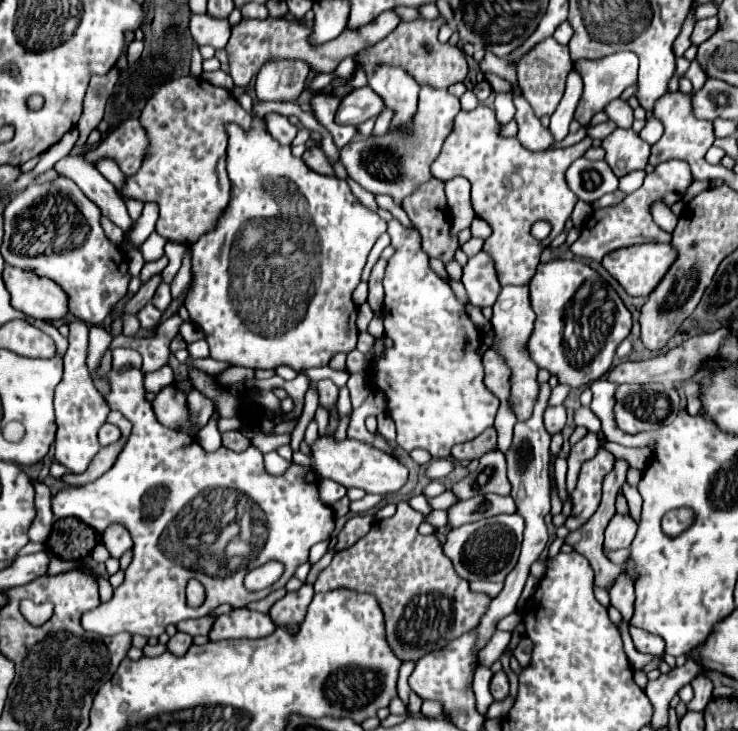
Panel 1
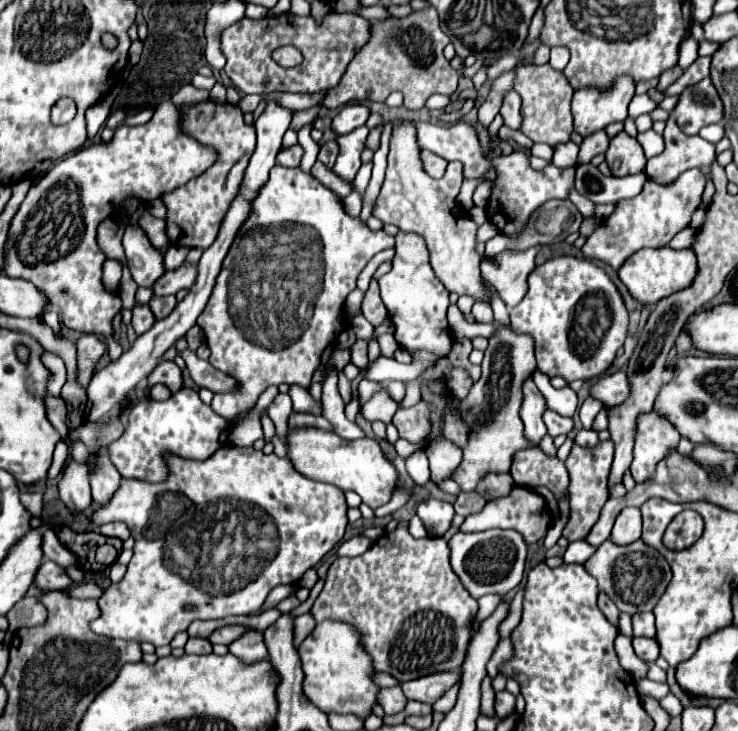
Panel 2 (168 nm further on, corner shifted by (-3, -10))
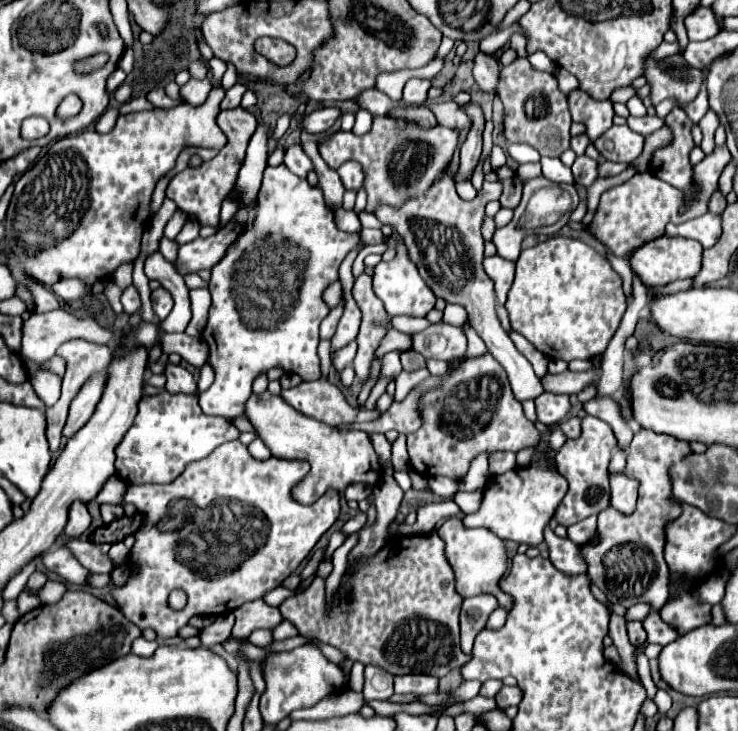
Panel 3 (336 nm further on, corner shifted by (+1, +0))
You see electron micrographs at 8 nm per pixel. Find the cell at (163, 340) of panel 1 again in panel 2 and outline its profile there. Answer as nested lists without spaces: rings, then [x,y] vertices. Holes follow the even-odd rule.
[[[161,360],[155,370],[147,378],[147,388],[155,386],[157,382],[165,384],[171,392],[177,392],[181,388],[181,370],[173,360]]]

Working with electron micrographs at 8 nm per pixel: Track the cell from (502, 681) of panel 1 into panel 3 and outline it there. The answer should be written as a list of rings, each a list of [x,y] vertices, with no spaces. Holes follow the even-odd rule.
[[[503,686],[501,692],[495,696],[495,700],[501,710],[505,710],[509,706],[517,706],[521,702],[521,690],[517,686]]]

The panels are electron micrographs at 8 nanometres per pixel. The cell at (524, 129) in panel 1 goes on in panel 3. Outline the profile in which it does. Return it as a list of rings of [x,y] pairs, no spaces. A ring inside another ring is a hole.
[[[477,52],[473,58],[473,78],[485,92],[495,92],[499,80],[499,64],[489,54]]]

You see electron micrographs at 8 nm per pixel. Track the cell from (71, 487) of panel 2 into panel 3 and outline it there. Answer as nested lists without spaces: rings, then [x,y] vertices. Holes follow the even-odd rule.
[[[75,502],[69,510],[69,522],[65,526],[67,538],[81,538],[87,534],[91,526],[91,516],[87,512],[87,506],[83,502]]]

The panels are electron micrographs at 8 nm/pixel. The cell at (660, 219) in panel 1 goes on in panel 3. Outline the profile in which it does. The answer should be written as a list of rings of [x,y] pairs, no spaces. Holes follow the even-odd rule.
[[[709,212],[705,216],[693,218],[683,224],[667,224],[667,234],[691,238],[701,242],[703,248],[711,248],[721,236],[721,216],[715,216]]]

